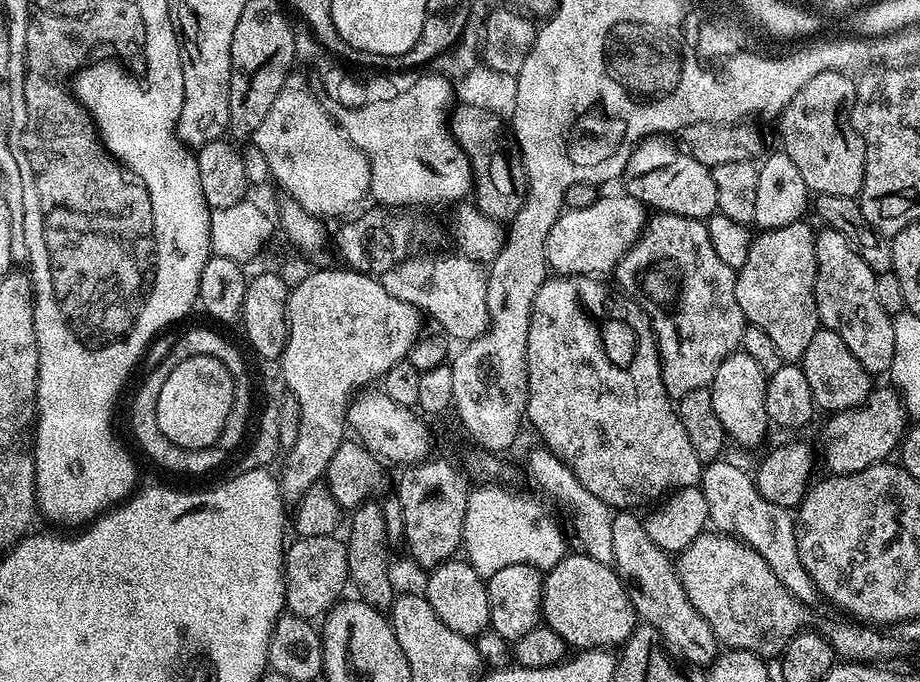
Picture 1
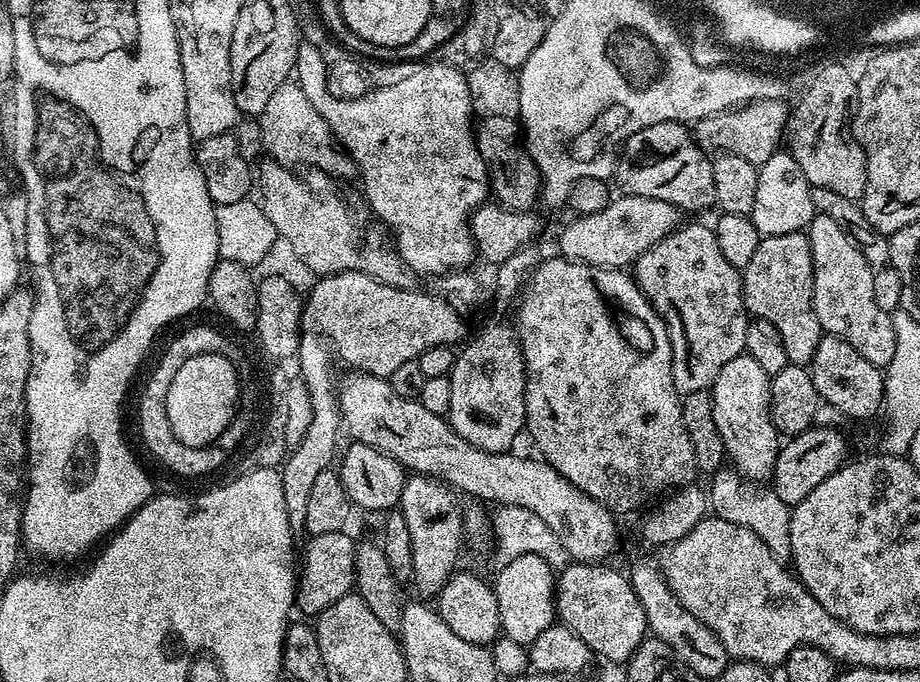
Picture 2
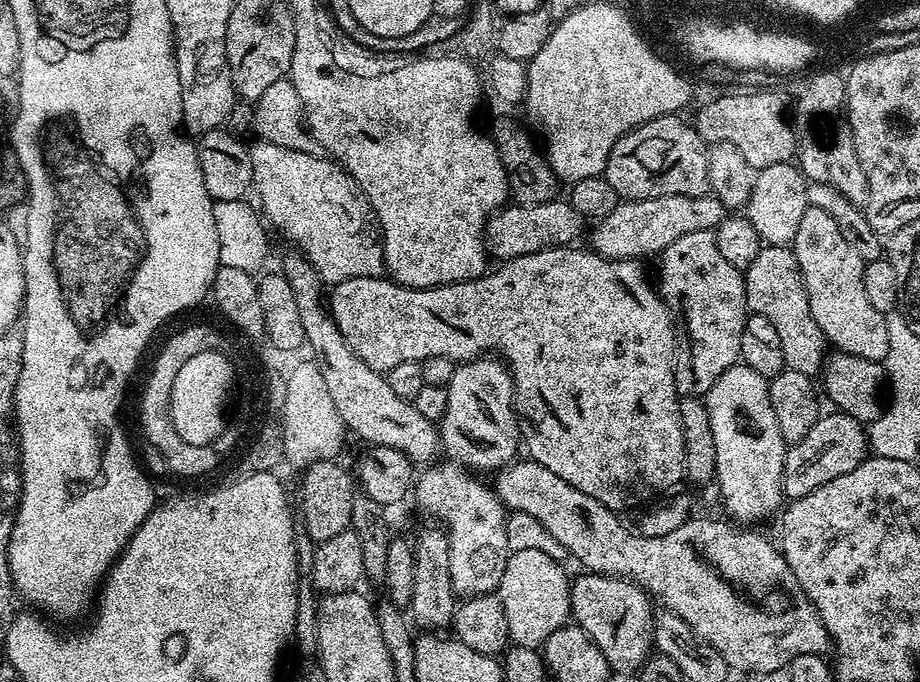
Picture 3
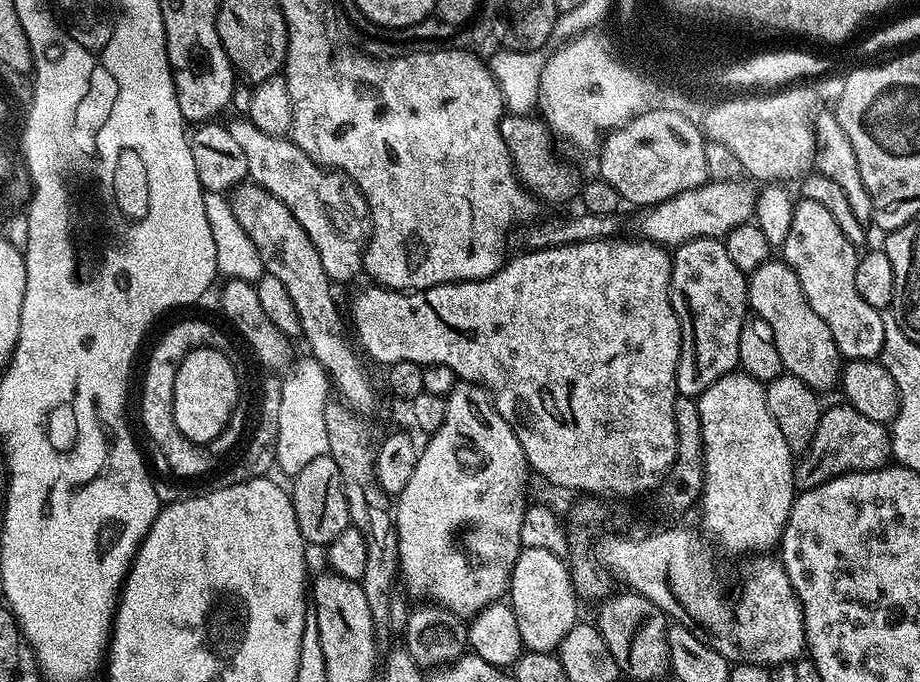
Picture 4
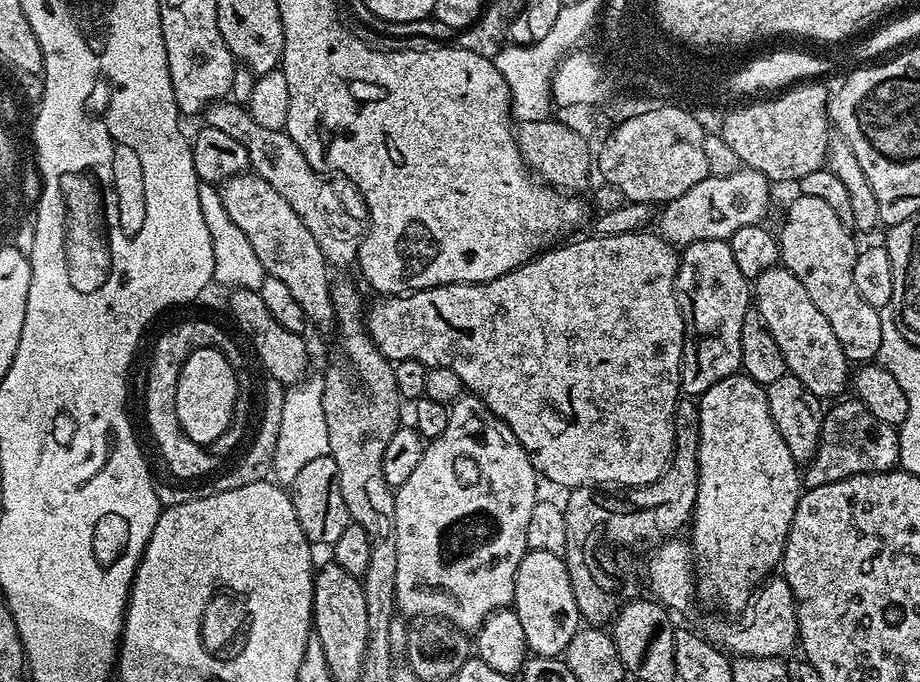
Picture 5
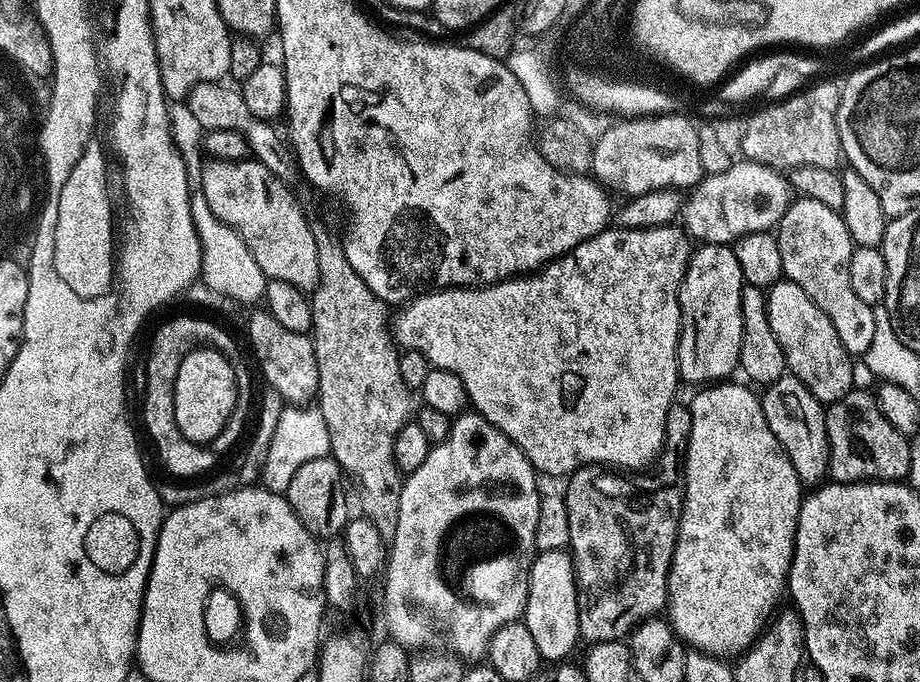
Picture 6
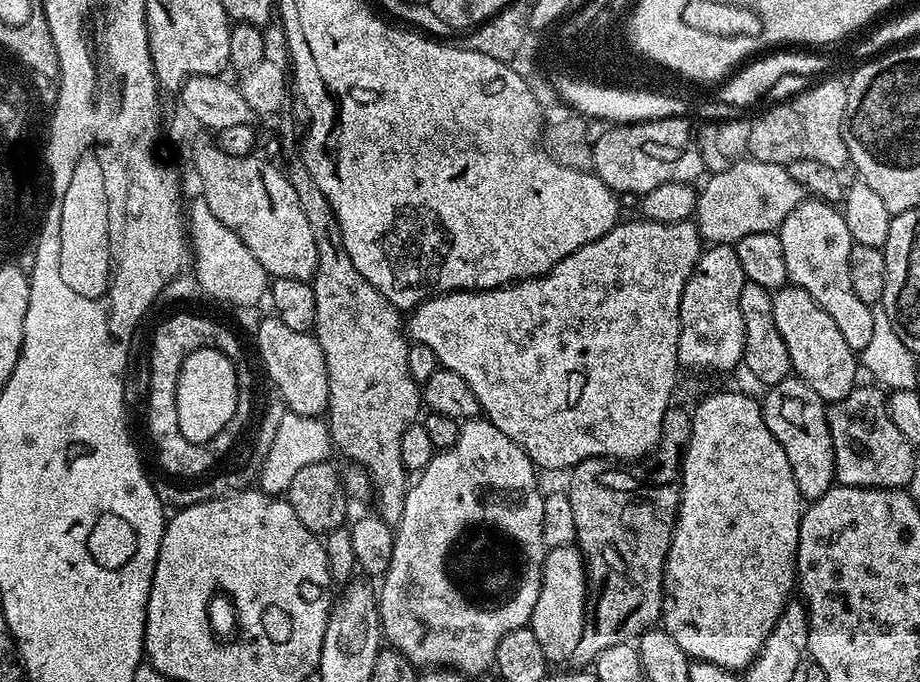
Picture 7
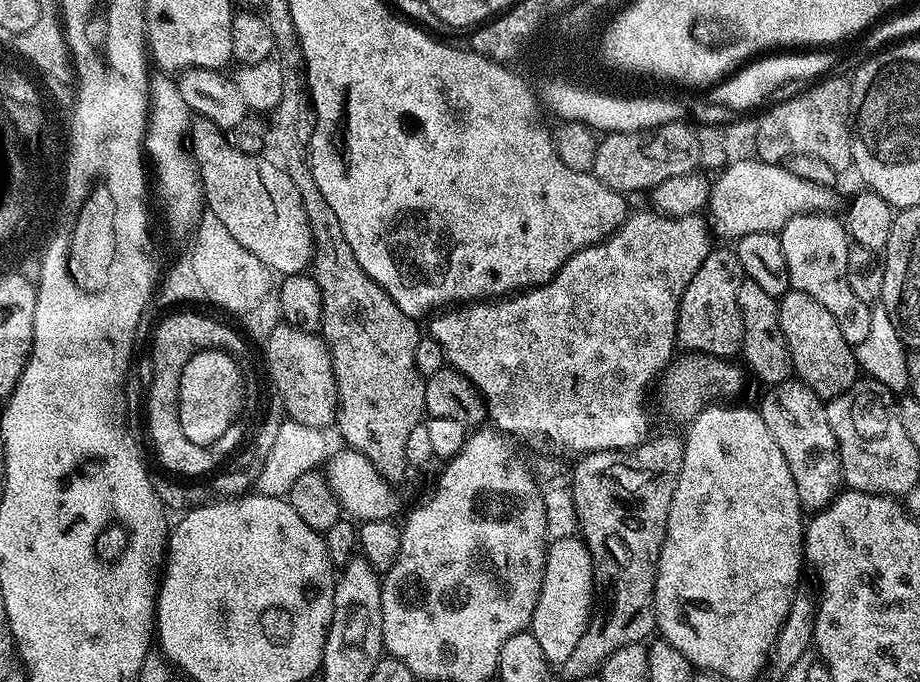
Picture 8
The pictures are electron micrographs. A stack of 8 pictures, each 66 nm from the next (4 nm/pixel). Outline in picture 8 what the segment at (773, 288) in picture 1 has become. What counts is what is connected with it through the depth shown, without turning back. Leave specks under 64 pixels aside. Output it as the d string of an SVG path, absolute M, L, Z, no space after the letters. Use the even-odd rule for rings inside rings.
M789 290L779 297L780 329L790 350L793 373L821 400L833 400L838 394L850 390L858 379L858 365L853 345L842 338L842 329L834 317L810 294Z

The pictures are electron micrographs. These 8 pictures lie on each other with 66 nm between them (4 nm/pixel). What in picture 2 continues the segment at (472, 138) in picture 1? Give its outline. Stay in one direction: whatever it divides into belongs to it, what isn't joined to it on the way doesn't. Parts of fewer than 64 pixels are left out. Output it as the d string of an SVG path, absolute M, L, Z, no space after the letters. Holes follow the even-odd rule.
M485 116L475 125L476 145L488 167L488 183L495 203L515 212L535 209L542 196L538 166L530 158L527 147L522 143L522 129L510 117Z

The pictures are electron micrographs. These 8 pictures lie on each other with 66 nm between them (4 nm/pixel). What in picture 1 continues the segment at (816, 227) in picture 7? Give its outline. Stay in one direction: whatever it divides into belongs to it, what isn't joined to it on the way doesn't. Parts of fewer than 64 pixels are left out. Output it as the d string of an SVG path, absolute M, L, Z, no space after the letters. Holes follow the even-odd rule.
M821 227L816 232L816 309L820 323L823 327L834 330L834 334L838 334L838 338L850 346L850 354L862 362L869 374L887 373L896 357L896 326L893 317L888 316L878 302L878 294L874 291L876 278L877 273L872 272L870 266L862 262L862 258L858 258L854 246L850 246L850 242L846 242L838 230Z

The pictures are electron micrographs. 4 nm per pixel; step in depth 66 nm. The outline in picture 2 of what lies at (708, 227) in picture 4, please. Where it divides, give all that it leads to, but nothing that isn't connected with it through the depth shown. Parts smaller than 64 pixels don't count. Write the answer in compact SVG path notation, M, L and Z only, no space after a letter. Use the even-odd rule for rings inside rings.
M620 194L610 201L606 210L572 218L560 232L559 255L578 264L624 270L635 265L636 259L646 254L650 246L662 242L662 238L681 227L680 216L681 209L665 200Z

